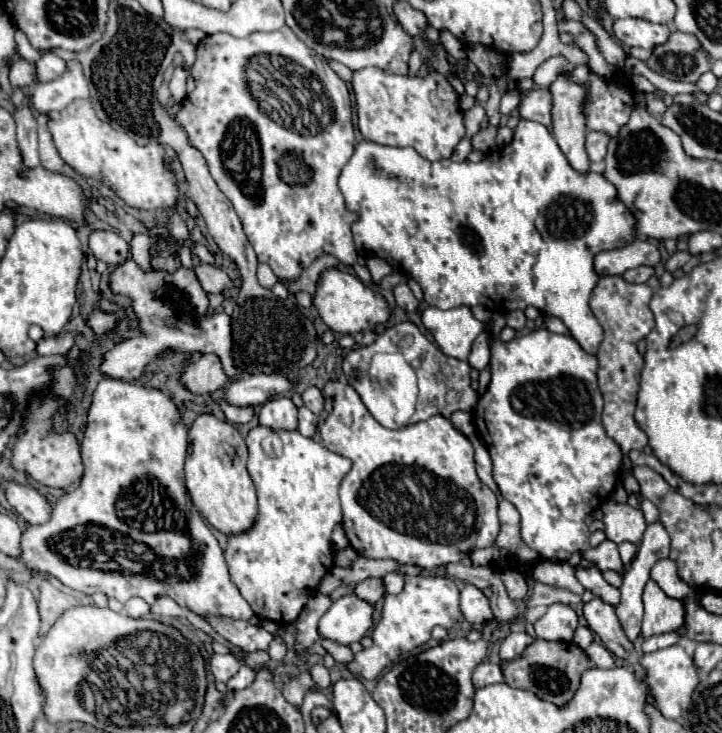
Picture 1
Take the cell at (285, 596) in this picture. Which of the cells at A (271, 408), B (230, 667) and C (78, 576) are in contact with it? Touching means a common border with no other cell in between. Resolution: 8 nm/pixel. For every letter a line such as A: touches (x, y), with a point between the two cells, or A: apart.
A: touches (274, 429)
B: apart
C: touches (236, 585)

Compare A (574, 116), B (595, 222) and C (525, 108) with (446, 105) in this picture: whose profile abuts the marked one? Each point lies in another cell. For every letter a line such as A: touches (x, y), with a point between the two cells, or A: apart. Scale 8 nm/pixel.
A: apart
B: touches (404, 146)
C: apart

